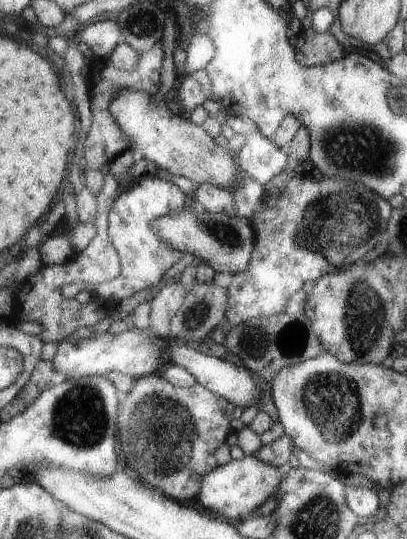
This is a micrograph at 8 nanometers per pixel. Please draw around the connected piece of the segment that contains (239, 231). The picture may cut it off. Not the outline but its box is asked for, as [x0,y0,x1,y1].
[152,203,256,274]

